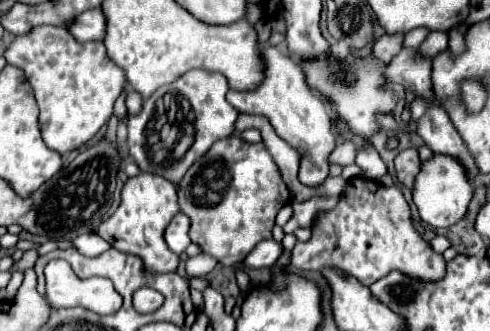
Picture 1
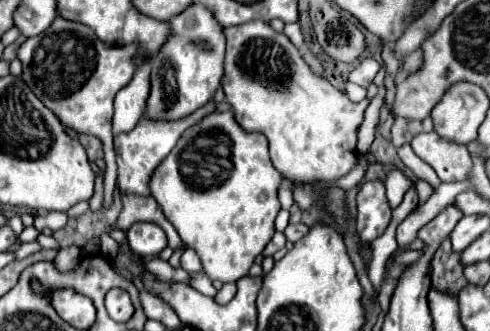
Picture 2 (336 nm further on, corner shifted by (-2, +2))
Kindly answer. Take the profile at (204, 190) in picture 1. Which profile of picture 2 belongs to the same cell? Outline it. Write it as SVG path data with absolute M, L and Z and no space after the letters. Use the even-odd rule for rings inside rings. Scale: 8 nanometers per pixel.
M214 112L202 122L190 126L174 146L174 150L164 158L160 168L152 174L150 190L164 216L180 234L182 242L196 250L202 260L205 274L222 283L236 282L246 276L254 258L264 250L264 246L274 236L274 220L280 212L278 188L282 184L280 172L274 168L268 156L268 140L264 134L246 132L238 126L232 112Z

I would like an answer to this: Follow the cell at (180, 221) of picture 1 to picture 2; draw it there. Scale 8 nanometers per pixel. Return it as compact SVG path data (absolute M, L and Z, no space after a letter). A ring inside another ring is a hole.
M136 222L128 230L128 244L140 256L158 256L168 246L168 238L158 224Z

